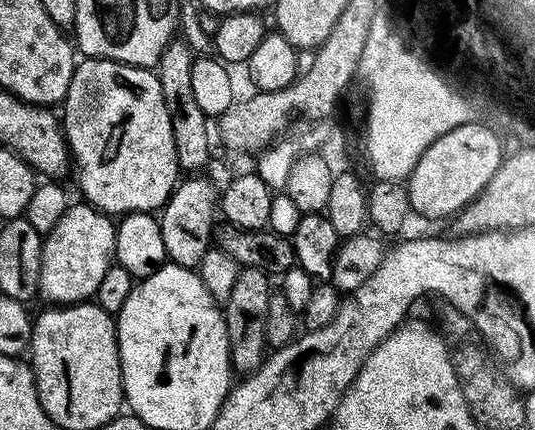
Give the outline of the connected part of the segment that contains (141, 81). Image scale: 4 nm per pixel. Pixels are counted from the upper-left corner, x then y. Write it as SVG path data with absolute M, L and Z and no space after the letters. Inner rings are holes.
M84 57L76 65L73 80L69 84L67 97L61 103L61 123L63 136L73 159L74 169L79 169L79 190L84 194L86 205L102 210L108 216L122 216L125 214L145 214L162 211L163 207L171 201L177 190L177 183L181 178L179 161L177 160L177 144L173 144L173 124L169 120L169 108L165 104L165 96L161 92L158 73L145 66L130 66L120 62L111 62L107 58Z

